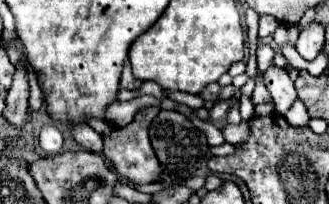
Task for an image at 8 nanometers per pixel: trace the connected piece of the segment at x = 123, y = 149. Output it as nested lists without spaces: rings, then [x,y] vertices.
[[[157,106],[143,108],[135,114],[131,124],[127,124],[123,128],[115,128],[111,134],[103,136],[103,142],[105,142],[103,144],[103,156],[113,164],[113,168],[117,170],[119,176],[127,178],[133,184],[155,182],[157,176],[163,172],[159,166],[159,160],[151,148],[151,142],[149,142],[149,122],[157,116],[157,112],[159,112]]]

